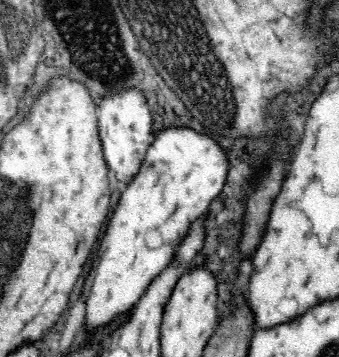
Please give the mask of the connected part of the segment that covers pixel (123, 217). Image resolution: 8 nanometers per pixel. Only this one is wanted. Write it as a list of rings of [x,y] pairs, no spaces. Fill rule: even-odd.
[[[166,128],[166,130],[162,130],[160,134],[155,133],[155,139],[148,147],[143,163],[140,164],[136,176],[132,177],[132,180],[121,192],[118,207],[113,210],[113,218],[110,220],[110,224],[108,224],[106,235],[101,239],[102,242],[100,242],[97,256],[95,256],[95,260],[92,264],[92,270],[89,272],[84,286],[82,286],[82,295],[84,295],[84,303],[86,303],[84,323],[90,337],[93,338],[97,335],[106,334],[103,332],[103,327],[106,326],[108,322],[126,317],[129,310],[136,304],[136,301],[144,294],[148,285],[152,283],[152,280],[154,280],[156,276],[160,276],[160,272],[164,272],[164,270],[168,268],[168,264],[171,263],[176,249],[182,244],[182,240],[186,238],[186,234],[188,234],[188,230],[190,230],[190,224],[196,222],[198,218],[205,215],[212,200],[222,192],[222,186],[226,184],[226,176],[228,176],[228,154],[226,154],[226,152],[222,150],[222,146],[214,140],[214,134],[212,134],[212,136],[206,134],[206,132],[200,134],[200,132],[192,130],[192,128]]]

